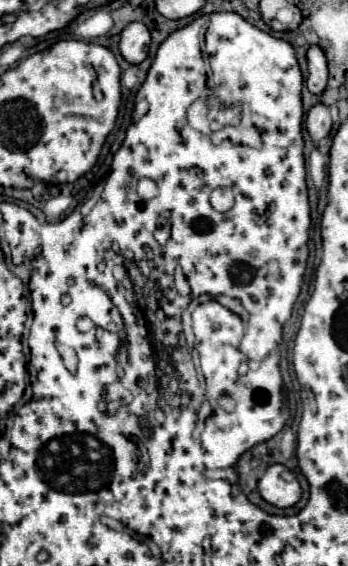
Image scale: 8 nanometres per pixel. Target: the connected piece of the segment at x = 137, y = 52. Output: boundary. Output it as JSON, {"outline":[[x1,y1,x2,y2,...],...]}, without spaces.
{"outline":[[130,22,120,34,120,54,130,64,140,64,148,56,152,38,142,22]]}

